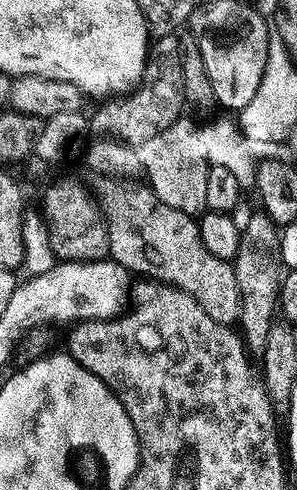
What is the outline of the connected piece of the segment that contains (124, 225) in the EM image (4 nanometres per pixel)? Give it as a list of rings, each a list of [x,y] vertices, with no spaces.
[[[96,177],[93,197],[98,203],[102,220],[107,228],[107,254],[110,261],[118,266],[124,266],[132,275],[143,280],[154,280],[160,284],[175,286],[184,290],[209,316],[209,320],[217,320],[217,324],[234,327],[239,314],[244,313],[241,292],[237,284],[235,267],[230,261],[218,259],[205,248],[199,232],[199,223],[191,214],[177,212],[177,208],[169,208],[162,200],[151,191],[146,184],[128,184],[123,180]]]

